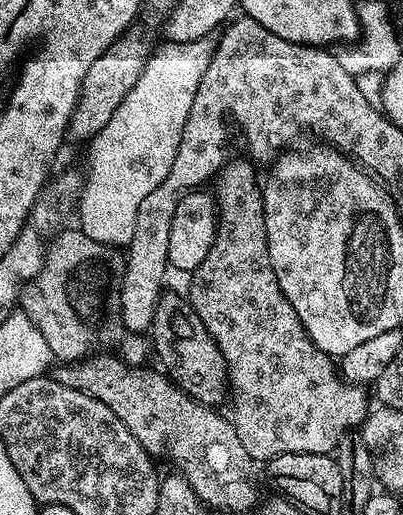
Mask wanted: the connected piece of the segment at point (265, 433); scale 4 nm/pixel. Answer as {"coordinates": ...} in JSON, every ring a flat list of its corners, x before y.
{"coordinates":[[249,159,245,161,226,160,216,174,217,189,215,188,215,200,217,203,217,234,211,243,211,251,207,251,207,259,199,263,199,267,192,270,193,282,189,285,188,304,193,307,193,314,201,322,202,329,208,333,209,337,215,341,223,359,225,369,229,372,229,388,231,401,233,397,233,413,231,420,235,431,239,435,239,443,243,443,247,455,257,463,268,463,272,457,287,455,288,453,327,453,332,454,337,447,337,441,344,433,350,432,354,427,360,426,366,418,367,406,365,407,366,391,360,384,349,384,348,381,339,376,335,368,334,358,329,357,323,351,319,351,313,346,313,340,305,333,305,328,301,326,301,320,295,315,293,308,287,303,271,267,269,258,269,248,265,238,265,204,261,201,262,190,259,188,259,177,254,162]]}

